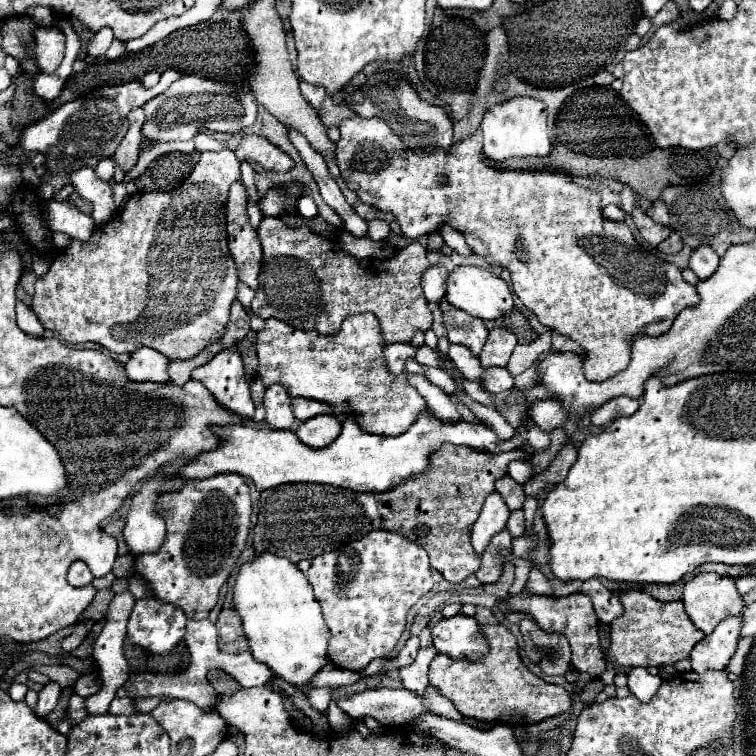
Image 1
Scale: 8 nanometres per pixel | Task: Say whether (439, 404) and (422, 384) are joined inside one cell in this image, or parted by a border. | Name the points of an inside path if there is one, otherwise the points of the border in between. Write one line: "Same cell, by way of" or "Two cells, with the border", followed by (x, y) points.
Same cell, by way of (431, 394)

